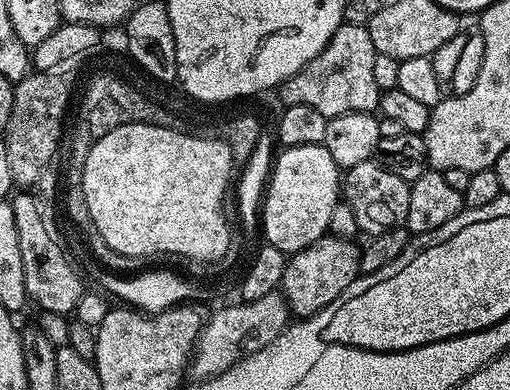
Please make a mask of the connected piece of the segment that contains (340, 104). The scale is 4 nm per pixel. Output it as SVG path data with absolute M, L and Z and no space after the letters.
M343 22L335 30L335 34L322 52L318 52L315 58L311 58L311 62L304 64L295 75L281 83L279 93L281 92L282 101L280 103L285 106L290 104L312 106L326 118L342 116L348 112L372 113L379 104L379 89L375 86L375 58L378 54L371 42L371 34L366 25Z

